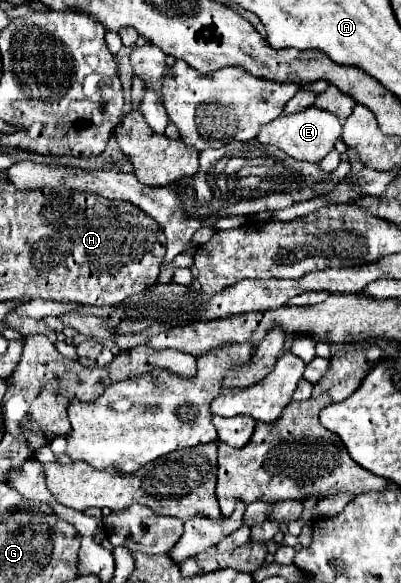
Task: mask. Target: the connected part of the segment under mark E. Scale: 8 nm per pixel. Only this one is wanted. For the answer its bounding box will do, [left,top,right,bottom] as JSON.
[257,106,341,162]

